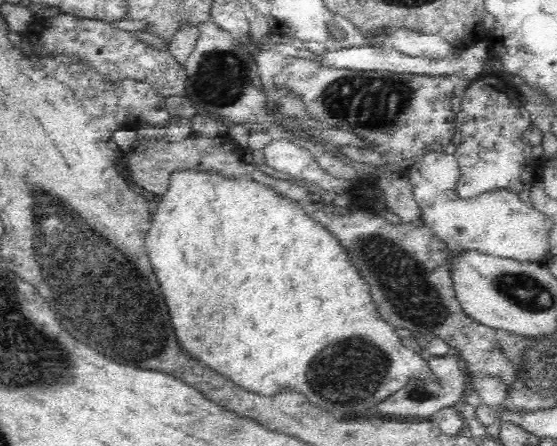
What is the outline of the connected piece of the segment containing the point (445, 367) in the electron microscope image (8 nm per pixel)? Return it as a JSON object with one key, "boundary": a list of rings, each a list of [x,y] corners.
{"boundary":[[[453,351],[443,356],[431,356],[428,360],[432,378],[428,380],[415,380],[409,378],[398,390],[377,403],[377,411],[395,419],[407,419],[407,421],[423,421],[429,419],[434,413],[447,407],[453,407],[468,394],[470,389],[467,386],[467,377],[459,365],[459,359]]]}

